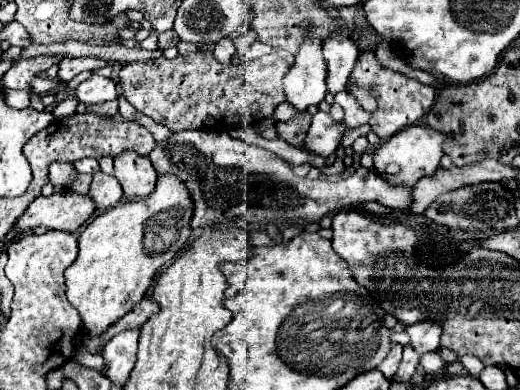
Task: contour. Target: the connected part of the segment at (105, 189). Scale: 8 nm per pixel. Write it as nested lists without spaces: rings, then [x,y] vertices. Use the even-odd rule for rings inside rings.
[[[98,171],[90,183],[90,197],[96,205],[96,209],[110,209],[120,203],[122,199],[122,187],[116,181],[116,177],[104,175]]]

